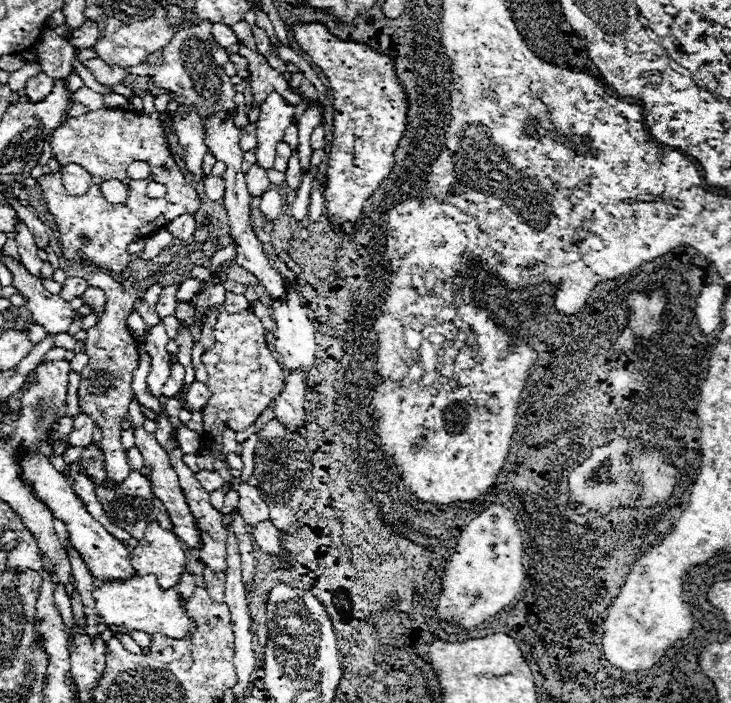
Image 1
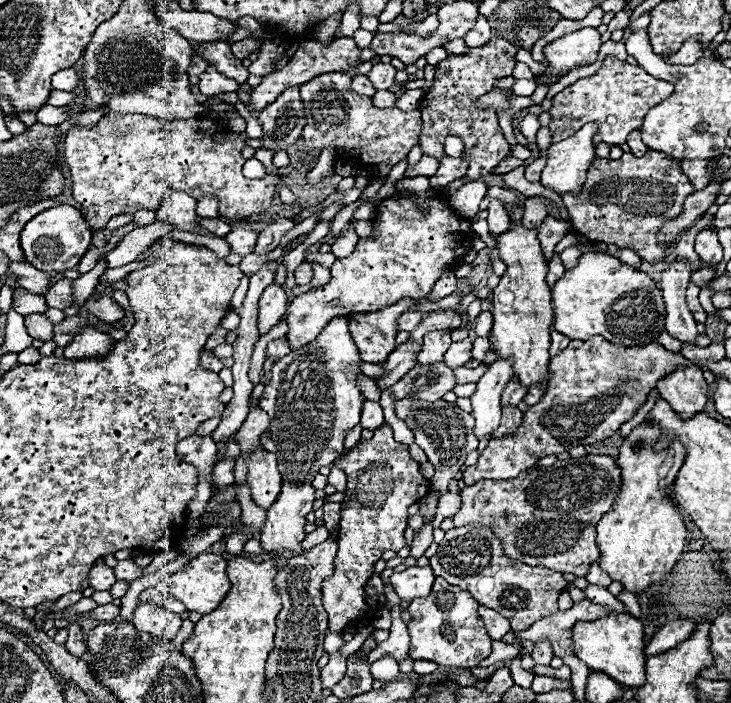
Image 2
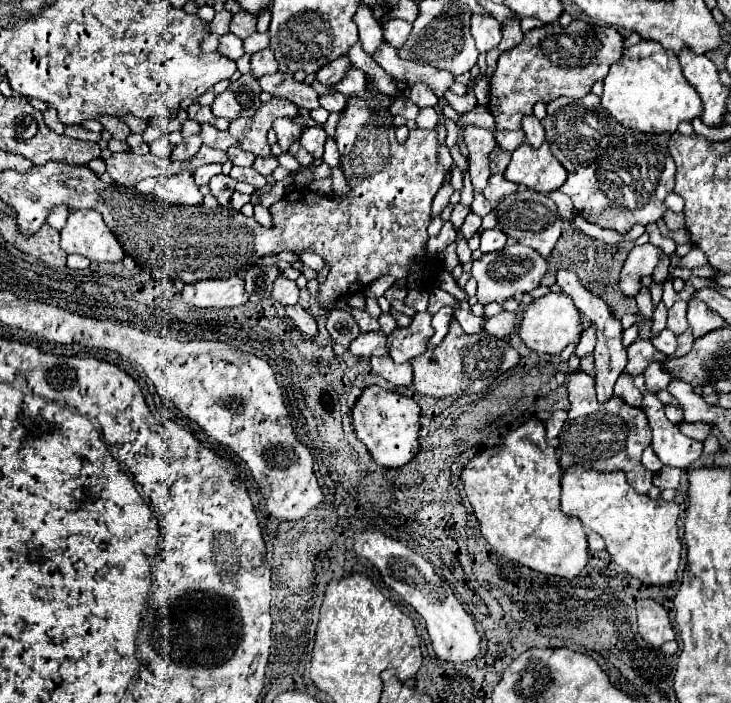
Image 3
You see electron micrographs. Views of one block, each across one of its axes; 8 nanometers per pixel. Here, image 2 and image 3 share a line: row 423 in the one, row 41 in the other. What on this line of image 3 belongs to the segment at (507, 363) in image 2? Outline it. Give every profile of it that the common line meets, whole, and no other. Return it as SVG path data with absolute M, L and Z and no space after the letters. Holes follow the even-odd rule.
M474 14L470 32L472 32L474 40L476 40L476 48L478 48L480 54L486 54L486 52L498 48L500 40L502 40L502 26L490 14L486 14L486 16Z

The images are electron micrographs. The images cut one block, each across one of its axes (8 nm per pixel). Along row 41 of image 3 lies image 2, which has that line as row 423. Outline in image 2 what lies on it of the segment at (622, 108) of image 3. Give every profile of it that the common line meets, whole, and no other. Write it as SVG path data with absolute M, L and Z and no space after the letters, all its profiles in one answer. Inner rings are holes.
M642 422L636 426L622 442L620 454L616 458L616 464L622 468L622 488L620 496L612 508L612 512L604 514L598 522L598 548L600 548L600 568L608 572L614 580L618 580L628 592L642 594L646 592L652 584L662 584L666 576L672 572L676 566L682 548L684 548L684 538L686 538L686 528L684 520L676 508L676 504L666 496L666 488L672 486L672 480L676 478L680 470L680 460L684 460L684 446L680 444L680 452L676 450L678 446L674 444L674 452L652 452L652 444L660 438L660 430L654 424Z

